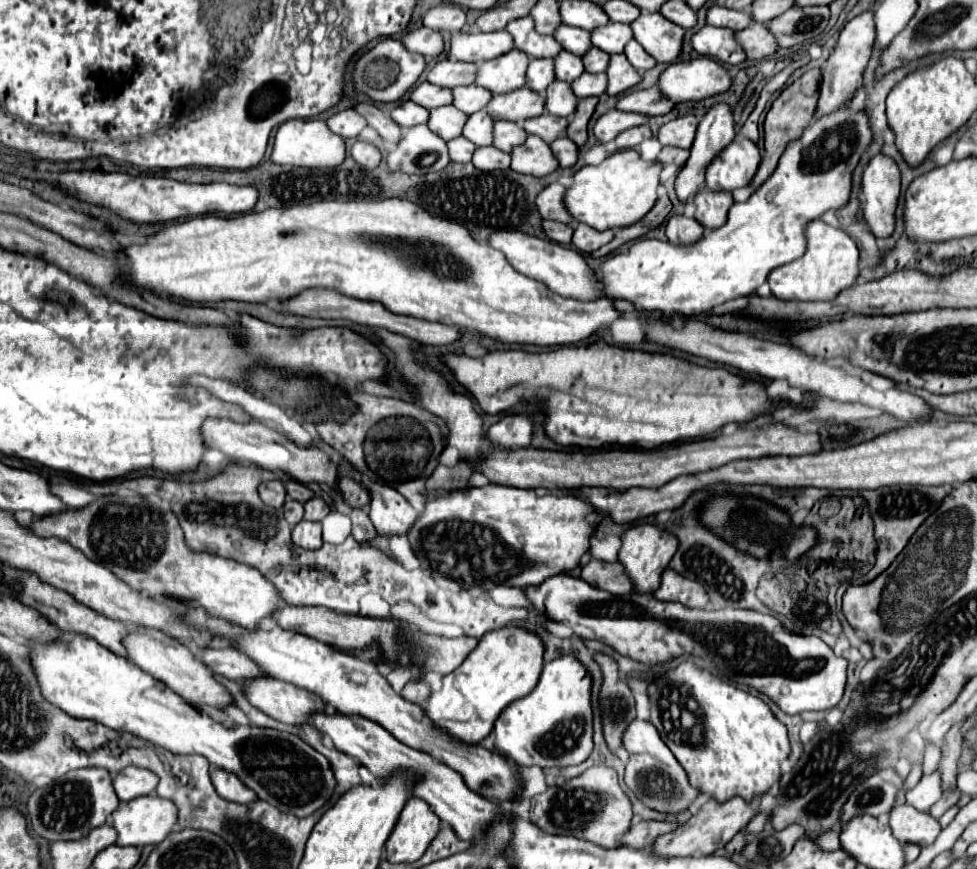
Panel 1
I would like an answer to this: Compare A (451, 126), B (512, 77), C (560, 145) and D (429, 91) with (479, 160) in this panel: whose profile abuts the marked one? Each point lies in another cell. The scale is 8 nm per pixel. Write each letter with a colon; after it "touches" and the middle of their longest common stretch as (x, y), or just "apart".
A: apart
B: apart
C: apart
D: apart

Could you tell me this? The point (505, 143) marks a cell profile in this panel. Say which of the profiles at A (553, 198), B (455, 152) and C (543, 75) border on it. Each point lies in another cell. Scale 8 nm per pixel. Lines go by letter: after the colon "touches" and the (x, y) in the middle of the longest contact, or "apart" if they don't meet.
A: apart
B: apart
C: apart

